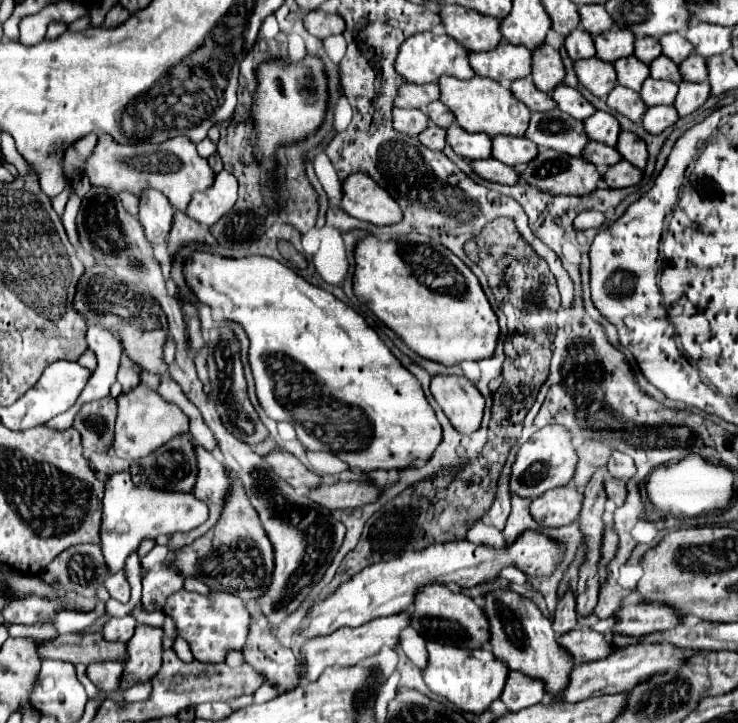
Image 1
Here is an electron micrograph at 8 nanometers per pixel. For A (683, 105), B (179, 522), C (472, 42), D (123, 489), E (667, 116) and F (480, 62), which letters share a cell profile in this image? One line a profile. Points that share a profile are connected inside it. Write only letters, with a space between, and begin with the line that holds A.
A
B D
C
E
F

